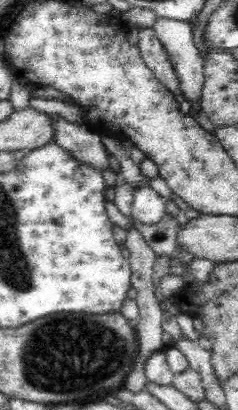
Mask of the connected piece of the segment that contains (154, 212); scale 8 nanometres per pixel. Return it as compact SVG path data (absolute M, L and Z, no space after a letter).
M140 187L132 194L131 217L142 224L156 224L167 210L165 199L150 187Z

